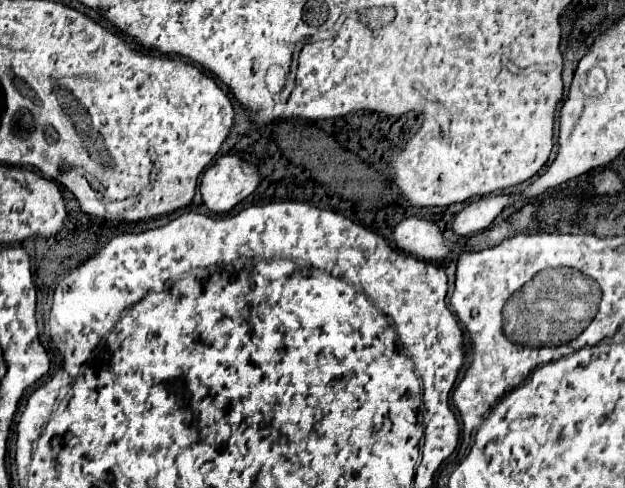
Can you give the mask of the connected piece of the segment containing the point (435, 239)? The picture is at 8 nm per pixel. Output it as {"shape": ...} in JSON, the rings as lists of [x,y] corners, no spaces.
{"shape":[[[404,219],[396,225],[394,237],[400,249],[424,259],[442,259],[450,253],[448,247],[444,247],[444,239],[438,227],[426,219]]]}

